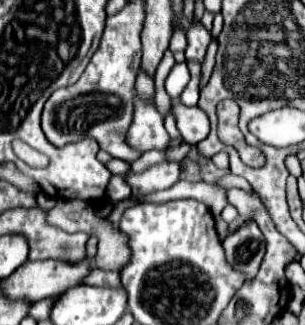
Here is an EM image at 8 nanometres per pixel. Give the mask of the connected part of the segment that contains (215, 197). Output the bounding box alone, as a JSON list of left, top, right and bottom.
[140,180,230,214]

